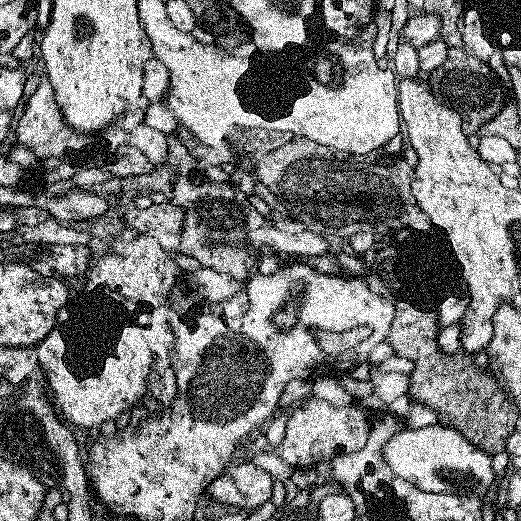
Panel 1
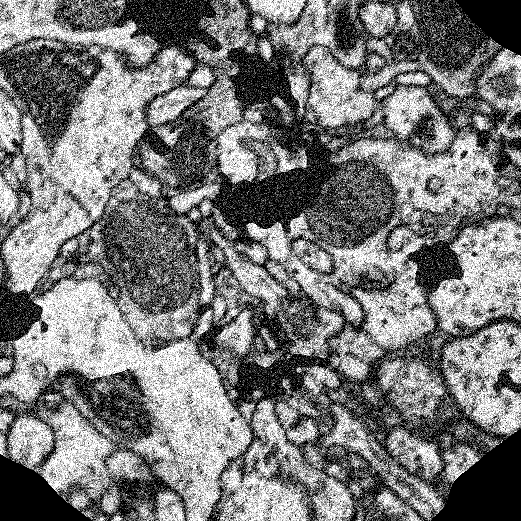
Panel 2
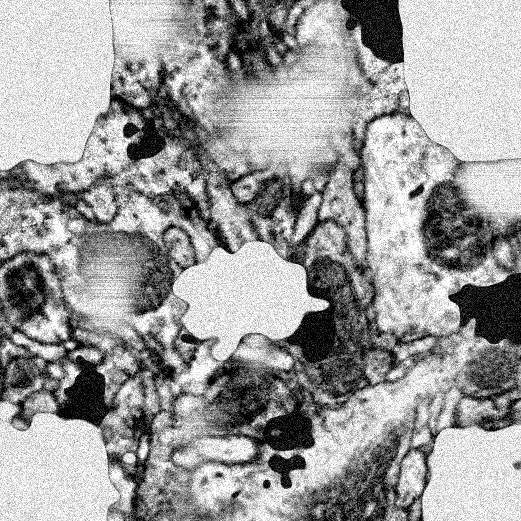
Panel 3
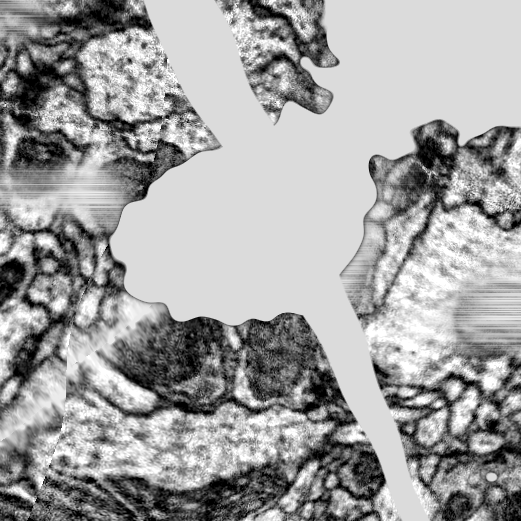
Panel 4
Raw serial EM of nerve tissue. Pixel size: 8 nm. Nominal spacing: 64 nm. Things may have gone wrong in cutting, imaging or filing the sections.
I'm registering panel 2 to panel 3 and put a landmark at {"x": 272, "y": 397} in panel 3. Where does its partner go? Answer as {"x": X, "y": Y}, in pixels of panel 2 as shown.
{"x": 172, "y": 169}

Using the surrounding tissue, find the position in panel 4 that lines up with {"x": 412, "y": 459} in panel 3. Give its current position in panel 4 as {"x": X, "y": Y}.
{"x": 267, "y": 520}

